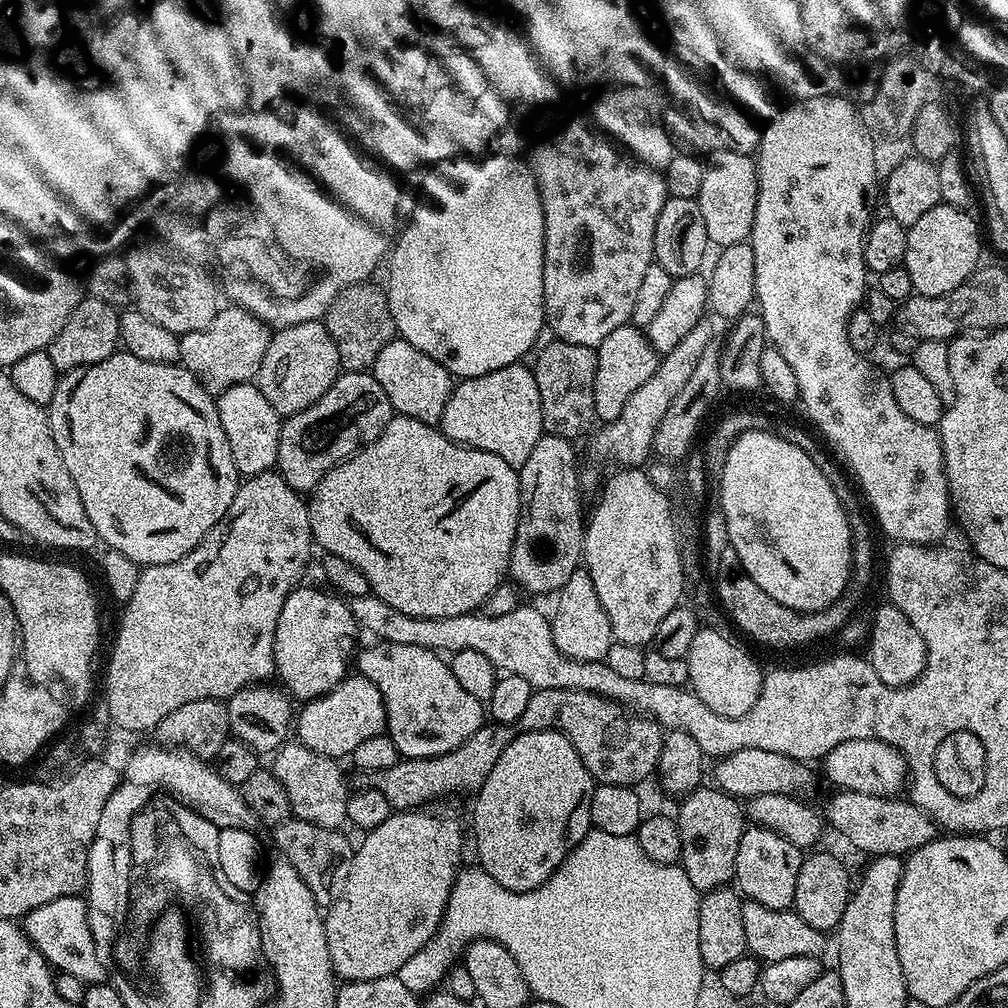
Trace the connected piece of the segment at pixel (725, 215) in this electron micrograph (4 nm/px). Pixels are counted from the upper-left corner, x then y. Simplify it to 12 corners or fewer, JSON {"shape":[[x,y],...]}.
{"shape":[[728,146],[704,165],[698,197],[709,241],[752,234],[755,159]]}

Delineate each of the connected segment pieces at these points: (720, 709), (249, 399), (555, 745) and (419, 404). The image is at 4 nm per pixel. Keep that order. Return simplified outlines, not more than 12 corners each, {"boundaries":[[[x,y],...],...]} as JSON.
{"boundaries":[[[701,627],[688,684],[714,714],[758,702],[764,672],[723,631]],[[254,382],[215,397],[241,477],[276,468],[282,417]],[[561,732],[513,735],[474,796],[479,867],[542,886],[592,828]],[[393,338],[370,374],[393,413],[439,425],[452,373]]]}

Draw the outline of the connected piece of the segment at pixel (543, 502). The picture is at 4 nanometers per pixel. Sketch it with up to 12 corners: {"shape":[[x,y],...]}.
{"shape":[[540,437],[520,473],[511,583],[544,596],[581,567],[576,447]]}

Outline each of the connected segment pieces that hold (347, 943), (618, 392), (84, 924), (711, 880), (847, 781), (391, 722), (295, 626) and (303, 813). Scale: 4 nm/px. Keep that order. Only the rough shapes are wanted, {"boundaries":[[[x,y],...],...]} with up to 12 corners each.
{"boundaries":[[[452,808],[363,833],[324,916],[341,981],[434,938],[461,871]],[[631,323],[596,349],[594,410],[612,420],[660,356]],[[83,895],[30,910],[22,927],[57,973],[105,983]],[[701,786],[679,804],[678,864],[701,894],[736,879],[741,801]],[[854,738],[822,758],[836,790],[899,797],[908,763],[897,748]],[[373,643],[354,668],[401,757],[441,756],[486,722],[441,653]],[[339,595],[282,602],[275,675],[297,701],[342,683],[358,648]],[[299,742],[276,749],[270,770],[295,819],[335,829],[350,784],[333,757]]]}

